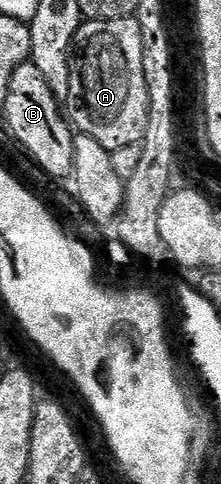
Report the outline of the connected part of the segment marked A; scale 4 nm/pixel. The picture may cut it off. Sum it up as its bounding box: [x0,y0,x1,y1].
[66,18,148,151]

